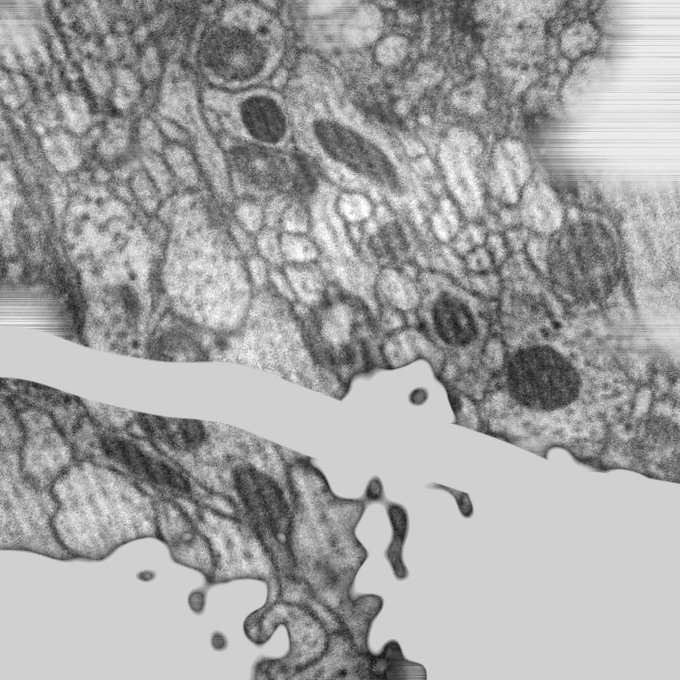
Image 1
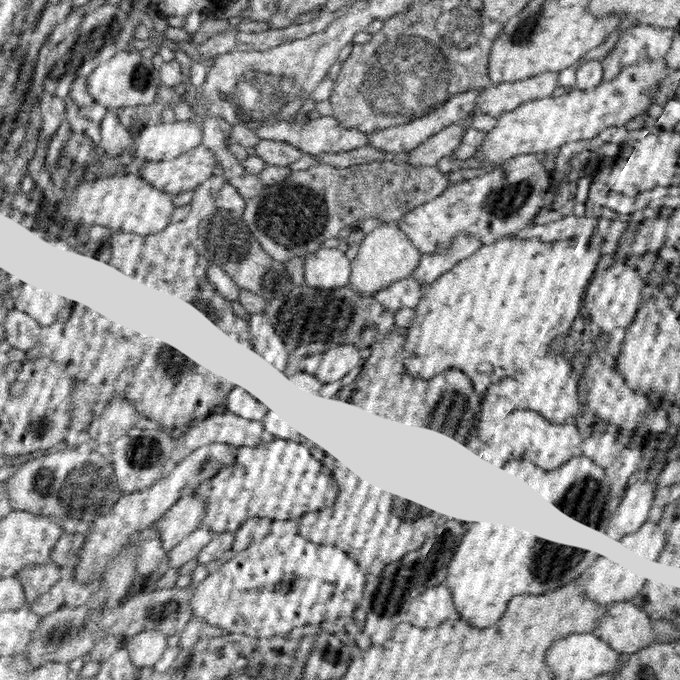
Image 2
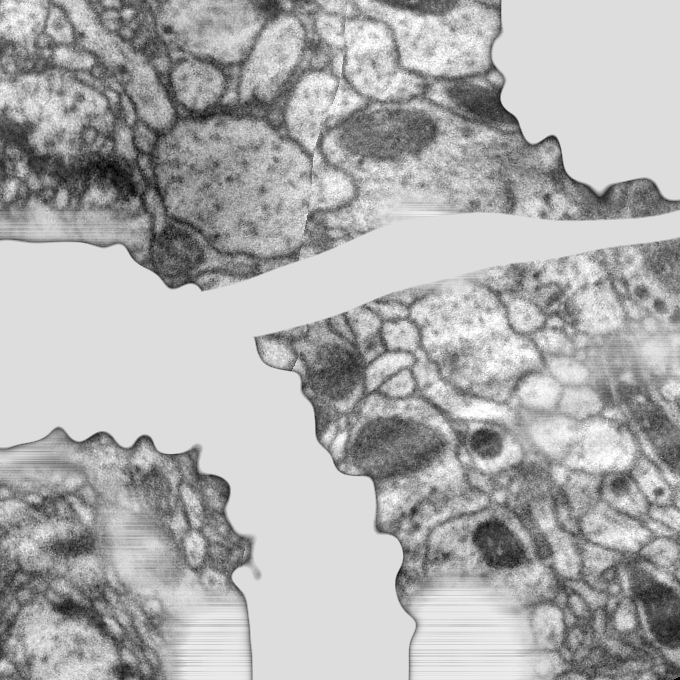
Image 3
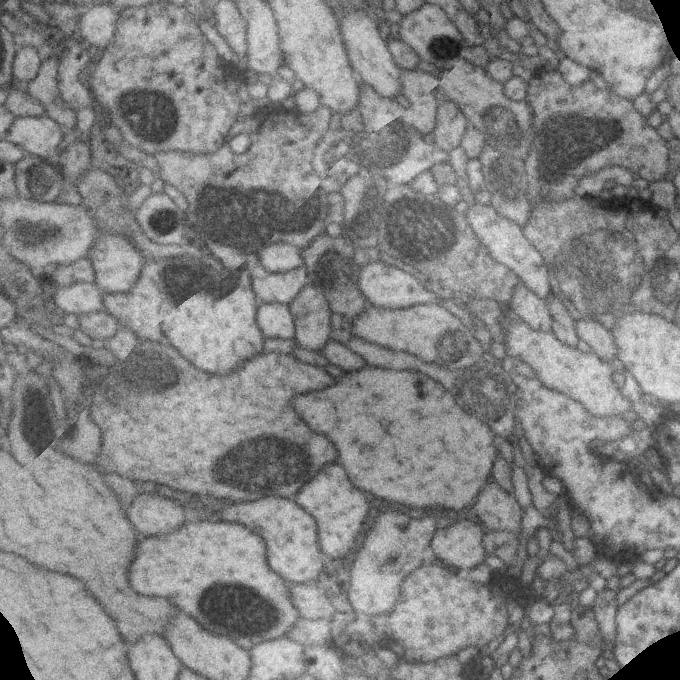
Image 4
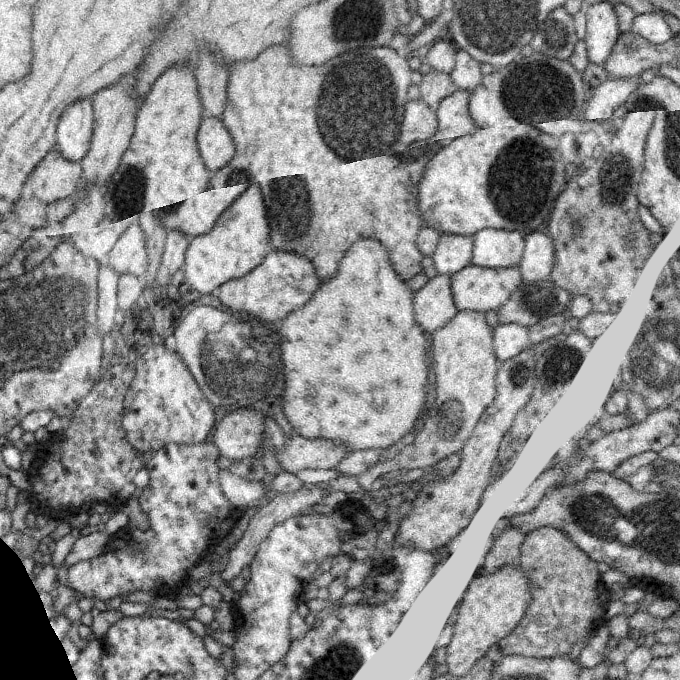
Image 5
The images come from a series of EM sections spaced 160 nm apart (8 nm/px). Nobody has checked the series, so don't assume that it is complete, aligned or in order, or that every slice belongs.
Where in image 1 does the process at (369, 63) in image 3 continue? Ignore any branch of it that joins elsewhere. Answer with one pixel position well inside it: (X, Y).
(189, 558)

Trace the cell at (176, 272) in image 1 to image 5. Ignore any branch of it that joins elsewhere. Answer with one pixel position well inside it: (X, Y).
(507, 178)

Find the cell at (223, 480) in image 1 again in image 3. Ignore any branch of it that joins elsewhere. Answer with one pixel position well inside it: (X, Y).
(408, 159)

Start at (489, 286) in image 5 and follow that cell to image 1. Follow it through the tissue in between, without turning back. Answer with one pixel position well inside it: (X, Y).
(311, 286)

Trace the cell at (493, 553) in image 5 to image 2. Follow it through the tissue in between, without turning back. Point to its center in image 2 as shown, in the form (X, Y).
(502, 96)

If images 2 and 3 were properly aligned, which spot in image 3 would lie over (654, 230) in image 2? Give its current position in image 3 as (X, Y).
(121, 62)

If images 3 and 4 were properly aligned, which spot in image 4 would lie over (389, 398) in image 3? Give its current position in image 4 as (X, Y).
(285, 251)

